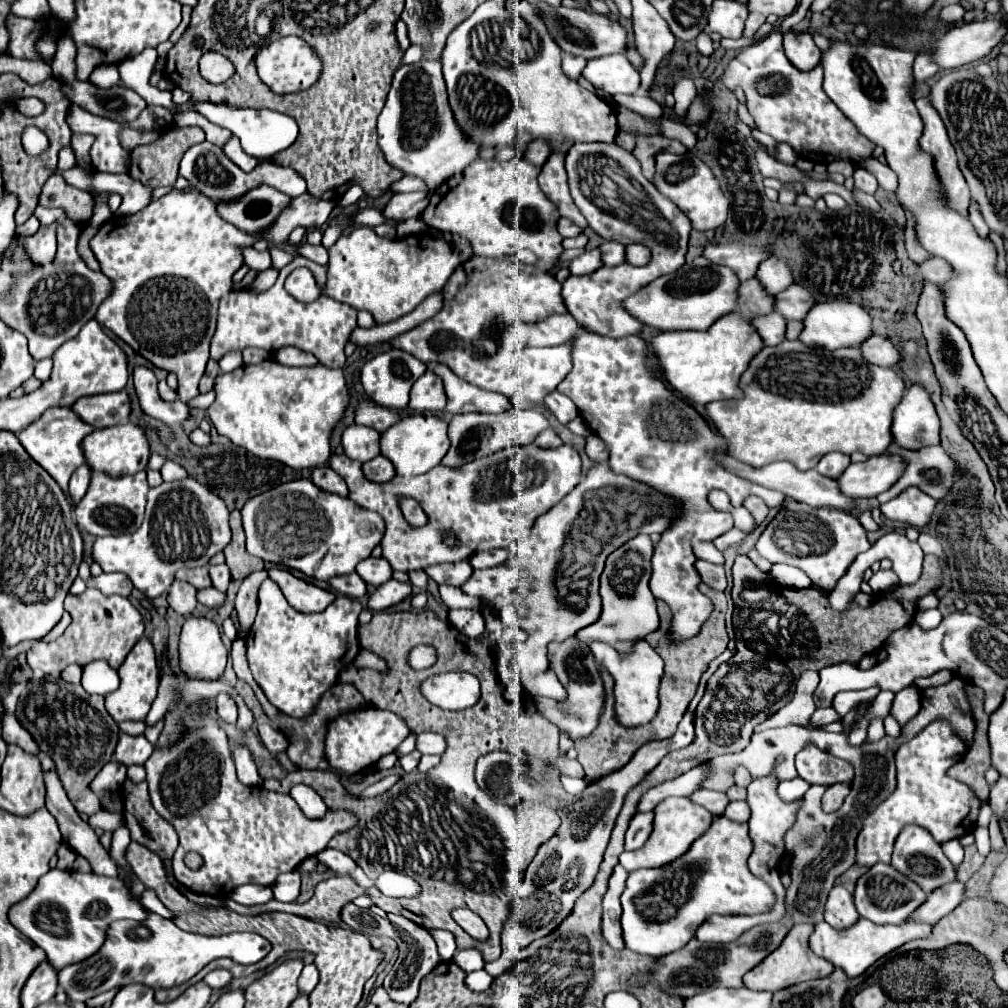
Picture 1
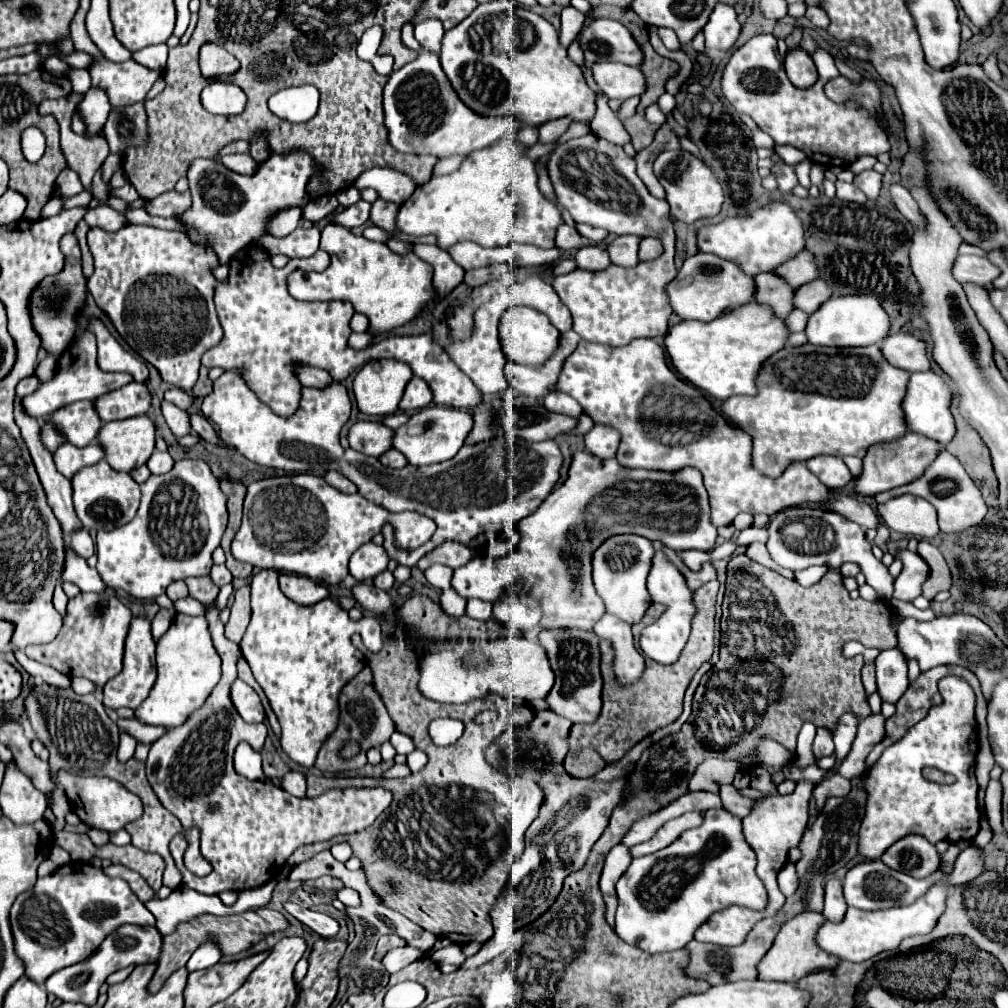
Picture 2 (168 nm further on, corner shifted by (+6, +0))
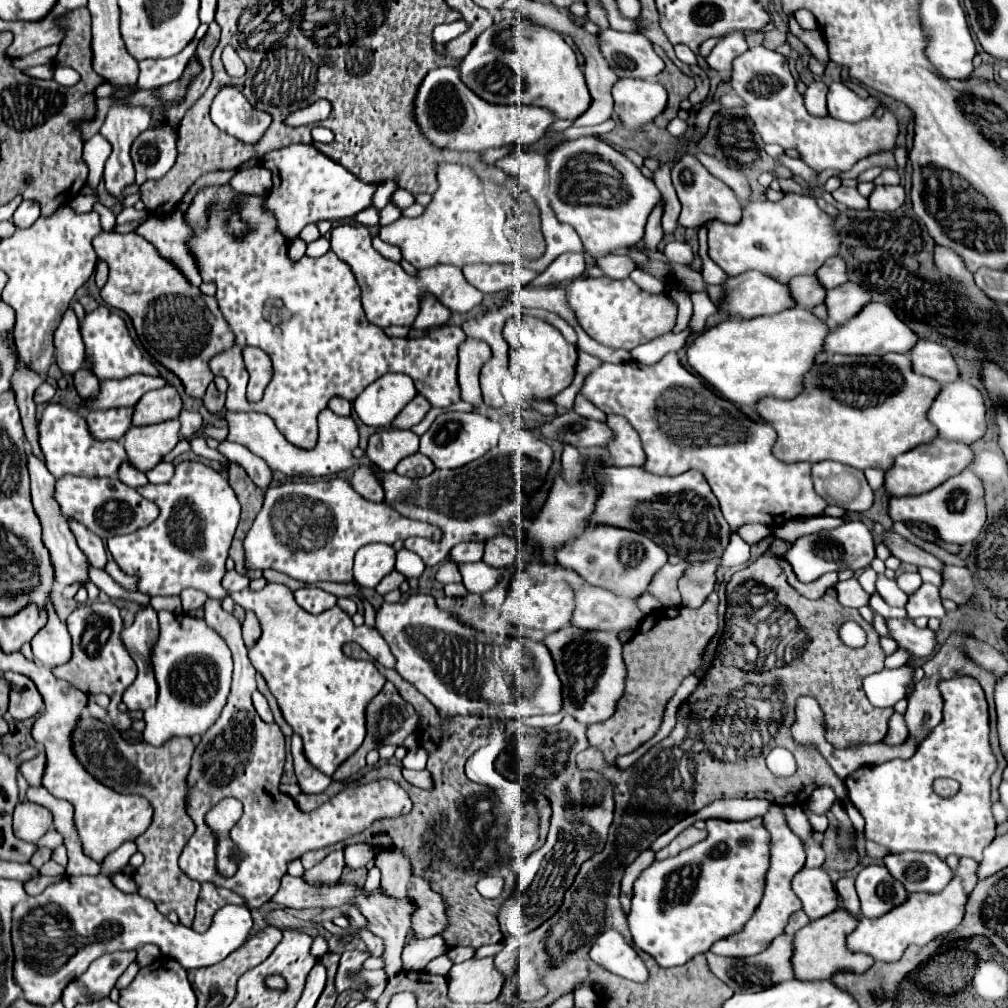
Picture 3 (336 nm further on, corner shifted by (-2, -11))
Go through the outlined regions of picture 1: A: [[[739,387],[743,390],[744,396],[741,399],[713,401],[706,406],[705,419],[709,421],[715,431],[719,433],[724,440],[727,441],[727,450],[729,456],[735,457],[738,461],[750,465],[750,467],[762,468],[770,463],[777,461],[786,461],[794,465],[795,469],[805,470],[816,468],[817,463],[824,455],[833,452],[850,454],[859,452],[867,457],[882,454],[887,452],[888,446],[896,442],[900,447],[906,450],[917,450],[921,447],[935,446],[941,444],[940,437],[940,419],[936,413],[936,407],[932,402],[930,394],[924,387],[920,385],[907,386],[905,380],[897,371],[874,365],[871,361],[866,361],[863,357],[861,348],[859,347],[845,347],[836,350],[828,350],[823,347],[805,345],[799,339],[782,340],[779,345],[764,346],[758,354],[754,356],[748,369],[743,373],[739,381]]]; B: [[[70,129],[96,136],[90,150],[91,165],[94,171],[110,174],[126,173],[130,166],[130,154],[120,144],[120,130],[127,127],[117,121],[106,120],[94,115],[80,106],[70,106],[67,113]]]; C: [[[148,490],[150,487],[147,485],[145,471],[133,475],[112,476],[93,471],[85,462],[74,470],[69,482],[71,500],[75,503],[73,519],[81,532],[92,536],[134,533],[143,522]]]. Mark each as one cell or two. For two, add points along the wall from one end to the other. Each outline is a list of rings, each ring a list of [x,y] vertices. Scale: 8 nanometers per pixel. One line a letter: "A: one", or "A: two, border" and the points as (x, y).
A: two, border (908, 387), (893, 409), (890, 429), (894, 441)
B: one
C: two, border (93, 471), (88, 481), (87, 490), (76, 504)

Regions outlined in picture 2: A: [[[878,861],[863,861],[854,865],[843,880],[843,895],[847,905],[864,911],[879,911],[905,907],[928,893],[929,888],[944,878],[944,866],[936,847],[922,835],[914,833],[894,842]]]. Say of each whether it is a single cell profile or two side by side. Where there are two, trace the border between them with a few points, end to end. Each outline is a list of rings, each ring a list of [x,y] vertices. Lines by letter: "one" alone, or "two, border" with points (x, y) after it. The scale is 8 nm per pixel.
A: two, border (881, 859), (891, 868), (901, 870), (918, 878), (928, 876), (942, 863)

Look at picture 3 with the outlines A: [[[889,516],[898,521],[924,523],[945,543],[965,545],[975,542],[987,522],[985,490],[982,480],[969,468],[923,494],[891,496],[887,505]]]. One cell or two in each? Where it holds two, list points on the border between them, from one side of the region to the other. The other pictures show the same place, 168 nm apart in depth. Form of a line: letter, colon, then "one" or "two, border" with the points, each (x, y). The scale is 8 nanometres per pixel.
A: one

